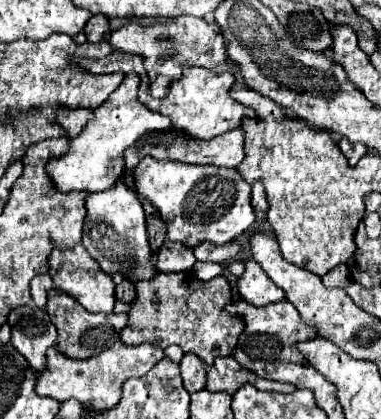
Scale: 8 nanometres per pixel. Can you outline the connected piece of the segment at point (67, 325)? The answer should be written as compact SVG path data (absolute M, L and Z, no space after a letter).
M59 290L49 292L47 314L51 316L51 322L59 332L57 350L71 360L87 360L91 356L101 354L109 346L113 346L113 342L119 340L119 334L127 324L127 314L91 314Z

